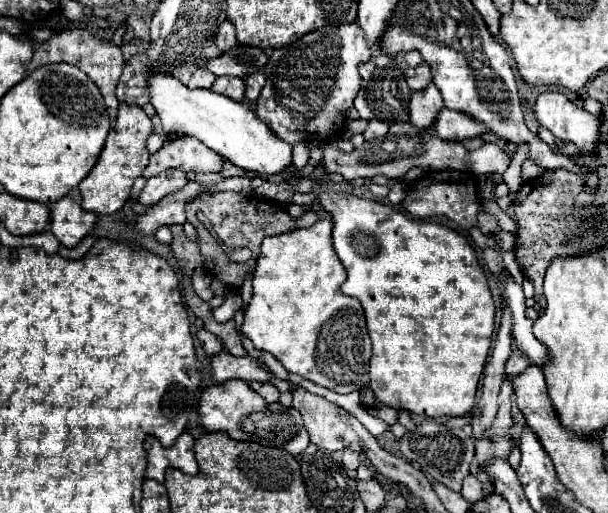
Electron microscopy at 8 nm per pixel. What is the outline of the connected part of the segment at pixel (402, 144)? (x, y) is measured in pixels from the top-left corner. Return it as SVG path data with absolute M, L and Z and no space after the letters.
M393 124L385 136L365 142L361 148L355 148L351 154L345 154L333 146L323 148L323 166L327 168L327 172L339 172L349 182L357 178L373 178L377 174L395 178L395 176L403 176L411 168L421 168L423 172L453 168L453 170L473 172L477 176L491 174L491 172L503 174L509 166L509 160L511 160L511 154L507 154L503 148L499 148L493 142L485 142L477 150L465 150L461 142L441 140L433 136L429 130L419 130L413 124Z

